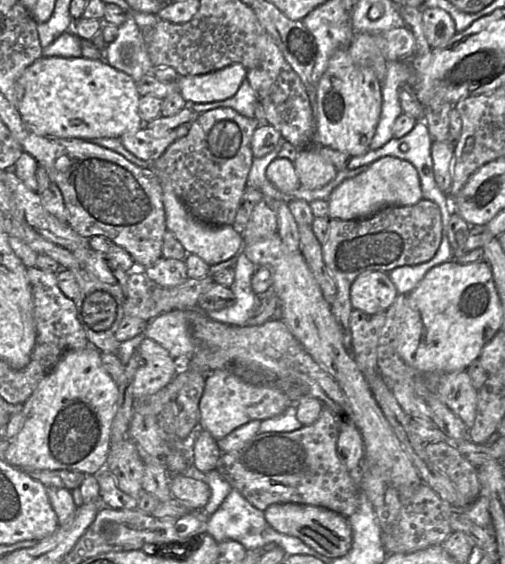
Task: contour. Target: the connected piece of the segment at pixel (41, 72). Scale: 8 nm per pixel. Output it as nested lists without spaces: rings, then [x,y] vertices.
[[[41,56],[24,70],[16,82],[17,107],[21,118],[30,131],[40,136],[92,141],[133,133],[145,124],[139,113],[140,97],[131,76],[113,68],[103,59]]]

